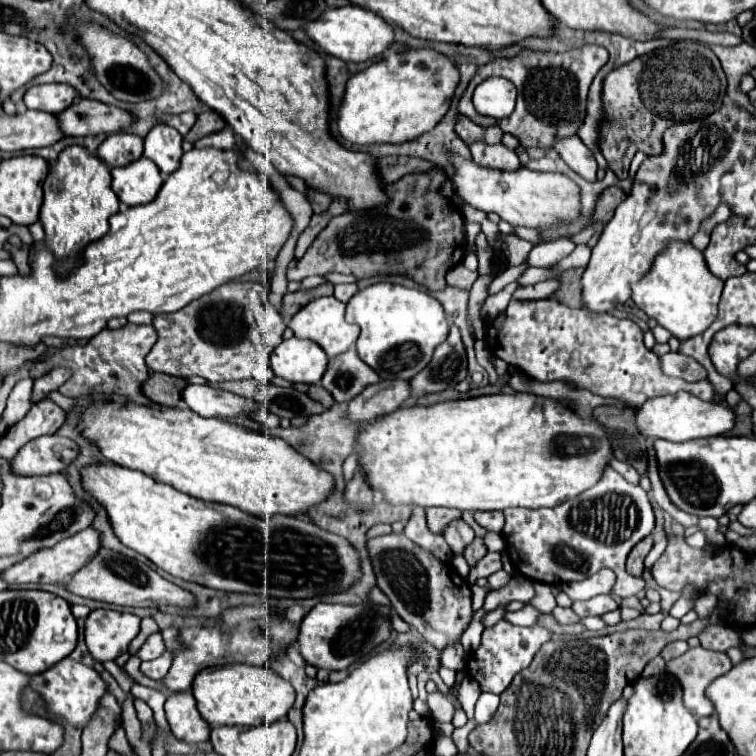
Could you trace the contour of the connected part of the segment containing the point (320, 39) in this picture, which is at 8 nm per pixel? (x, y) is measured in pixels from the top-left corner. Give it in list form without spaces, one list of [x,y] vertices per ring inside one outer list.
[[[359,6],[331,8],[317,22],[309,22],[309,26],[305,26],[305,32],[327,54],[337,56],[337,58],[341,58],[345,62],[365,62],[365,60],[371,60],[375,56],[381,56],[395,42],[393,26],[389,26],[377,14],[373,14],[369,10],[363,10]]]

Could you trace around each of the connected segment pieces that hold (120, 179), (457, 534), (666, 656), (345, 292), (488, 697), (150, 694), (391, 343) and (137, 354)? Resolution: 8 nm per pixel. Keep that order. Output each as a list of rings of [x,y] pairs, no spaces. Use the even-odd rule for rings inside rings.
[[[139,158],[129,166],[113,168],[111,176],[113,176],[113,192],[127,206],[151,202],[163,184],[159,168],[149,158]]]
[[[459,518],[459,520],[453,520],[453,522],[449,522],[449,524],[445,526],[443,538],[445,538],[447,544],[451,546],[453,554],[461,554],[463,548],[475,538],[475,534],[473,534],[473,528],[471,528],[465,520]]]
[[[683,640],[671,642],[671,644],[667,644],[667,646],[661,650],[661,658],[663,658],[665,662],[669,662],[669,660],[673,660],[673,658],[681,656],[681,654],[683,654],[687,648],[689,648],[689,646],[687,646]]]
[[[339,284],[339,286],[335,286],[333,296],[341,302],[347,302],[355,292],[357,292],[357,284]]]
[[[481,694],[475,706],[475,720],[477,722],[487,722],[489,716],[493,716],[493,712],[499,706],[499,696],[497,694]]]
[[[133,682],[133,686],[131,686],[131,694],[133,694],[135,698],[145,700],[145,702],[151,706],[151,710],[153,710],[153,718],[155,718],[157,726],[161,726],[161,728],[165,728],[165,730],[169,732],[169,726],[167,726],[167,720],[165,720],[165,714],[163,714],[165,694],[159,692],[159,690],[155,690],[155,688],[141,686],[141,684],[137,684],[137,682]]]
[[[379,282],[359,290],[347,302],[345,320],[361,328],[355,344],[357,354],[367,366],[373,366],[373,370],[377,370],[383,380],[411,380],[419,370],[429,364],[433,350],[449,334],[445,312],[431,294],[391,282]]]
[[[127,324],[119,330],[105,328],[105,330],[101,330],[101,334],[91,338],[87,342],[87,346],[65,346],[65,348],[57,350],[53,356],[31,364],[29,372],[31,372],[31,378],[35,380],[35,378],[47,374],[49,370],[63,366],[73,372],[71,378],[63,386],[59,386],[59,392],[63,396],[81,398],[81,396],[89,396],[89,394],[121,394],[121,396],[131,398],[135,404],[161,408],[159,404],[151,402],[141,390],[143,382],[151,376],[151,370],[145,364],[145,356],[151,352],[155,342],[157,342],[157,330],[151,324],[149,326]]]

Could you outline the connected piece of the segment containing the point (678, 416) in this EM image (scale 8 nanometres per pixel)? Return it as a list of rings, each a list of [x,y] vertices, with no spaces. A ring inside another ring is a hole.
[[[677,392],[673,396],[661,396],[651,398],[637,410],[637,426],[639,430],[649,438],[665,438],[671,442],[685,442],[695,438],[709,438],[709,436],[721,436],[735,426],[735,410],[725,402],[705,402],[701,398],[695,398],[689,392]]]

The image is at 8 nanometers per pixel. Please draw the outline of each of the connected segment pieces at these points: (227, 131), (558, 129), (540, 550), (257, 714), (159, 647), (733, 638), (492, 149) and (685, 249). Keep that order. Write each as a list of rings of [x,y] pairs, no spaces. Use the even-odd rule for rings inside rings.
[[[223,128],[221,132],[209,134],[209,136],[195,142],[195,148],[205,148],[205,146],[213,146],[213,148],[219,148],[219,150],[237,150],[235,134],[233,134],[231,128]]]
[[[583,46],[565,54],[557,52],[521,52],[517,58],[499,58],[495,62],[489,62],[477,70],[473,76],[469,88],[461,96],[459,102],[459,114],[467,116],[469,120],[477,122],[479,126],[501,126],[503,132],[509,132],[519,138],[521,146],[525,148],[553,148],[553,144],[561,138],[569,138],[577,134],[579,126],[585,120],[587,110],[587,92],[589,86],[599,72],[599,68],[607,62],[609,54],[603,46]],[[491,76],[503,76],[515,84],[519,90],[517,106],[509,118],[495,120],[489,116],[477,114],[473,108],[473,90],[477,84]]]
[[[607,466],[595,486],[555,508],[507,508],[503,538],[517,570],[533,582],[557,586],[585,580],[601,568],[611,568],[617,574],[613,594],[629,598],[643,592],[645,582],[627,574],[625,558],[637,542],[651,534],[653,526],[655,516],[647,492],[639,484],[629,484],[619,472]]]
[[[229,664],[197,674],[193,682],[193,696],[201,716],[211,726],[261,726],[287,716],[295,700],[295,690],[267,666]]]
[[[157,632],[157,634],[151,634],[151,636],[147,638],[147,642],[137,650],[135,656],[137,656],[139,660],[153,660],[153,658],[159,658],[163,650],[165,650],[163,638],[161,638],[161,634]]]
[[[709,624],[705,632],[699,634],[701,646],[717,652],[727,652],[731,646],[739,646],[739,634],[729,626],[717,626]]]
[[[473,142],[473,144],[469,144],[469,148],[471,148],[471,154],[473,154],[473,160],[479,166],[493,168],[493,170],[507,170],[507,172],[521,168],[517,154],[509,148],[505,148],[503,144],[485,146],[483,142]]]
[[[671,242],[653,262],[645,278],[633,284],[633,302],[659,326],[669,330],[675,338],[689,340],[705,332],[717,318],[717,304],[723,290],[723,280],[713,276],[703,260],[703,252],[691,244]]]

